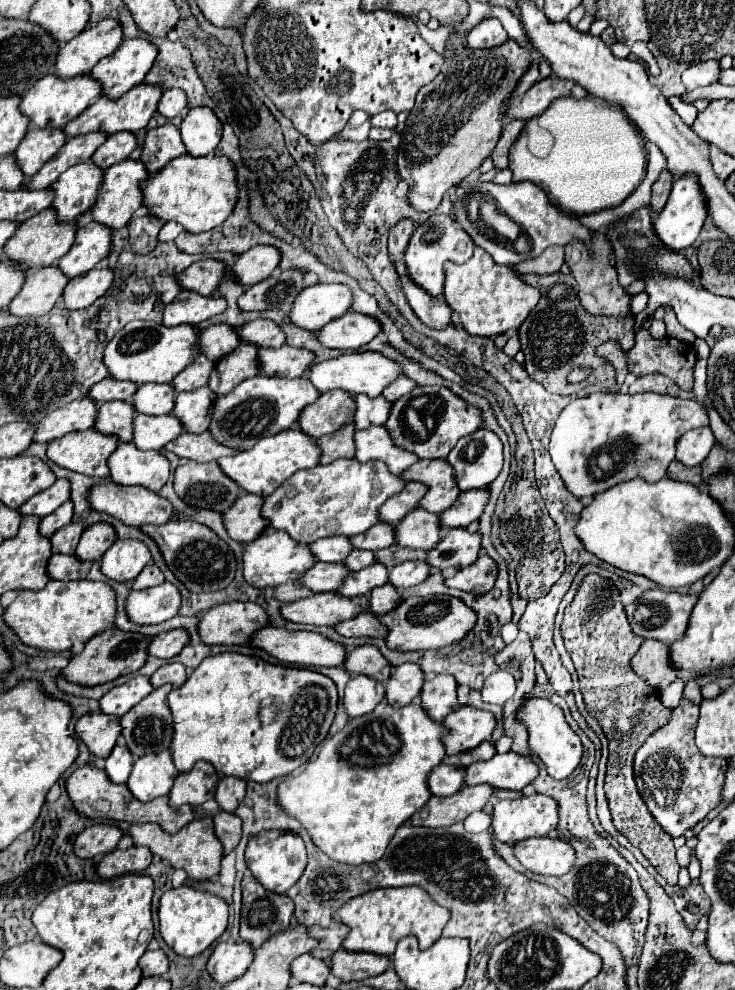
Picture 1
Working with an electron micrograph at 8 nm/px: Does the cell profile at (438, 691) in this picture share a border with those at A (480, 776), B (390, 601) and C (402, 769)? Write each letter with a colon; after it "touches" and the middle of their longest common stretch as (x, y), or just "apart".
A: apart
B: apart
C: touches (428, 714)

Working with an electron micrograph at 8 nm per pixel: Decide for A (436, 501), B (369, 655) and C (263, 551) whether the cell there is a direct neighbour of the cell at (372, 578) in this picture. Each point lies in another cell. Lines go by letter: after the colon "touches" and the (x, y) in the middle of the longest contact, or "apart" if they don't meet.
A: apart
B: apart
C: apart

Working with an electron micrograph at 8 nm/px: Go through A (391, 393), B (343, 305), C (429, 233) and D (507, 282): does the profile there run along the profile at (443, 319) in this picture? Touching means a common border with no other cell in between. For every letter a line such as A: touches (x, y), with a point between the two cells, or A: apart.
A: apart
B: apart
C: touches (421, 287)
D: touches (447, 304)

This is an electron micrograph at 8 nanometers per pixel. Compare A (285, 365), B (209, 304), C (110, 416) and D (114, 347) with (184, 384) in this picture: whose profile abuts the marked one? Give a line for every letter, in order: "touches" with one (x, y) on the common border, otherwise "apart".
A: apart
B: apart
C: apart
D: touches (184, 367)

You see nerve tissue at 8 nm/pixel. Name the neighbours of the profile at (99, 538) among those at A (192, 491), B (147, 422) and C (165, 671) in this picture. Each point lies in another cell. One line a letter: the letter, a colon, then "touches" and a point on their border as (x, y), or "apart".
A: apart
B: apart
C: apart

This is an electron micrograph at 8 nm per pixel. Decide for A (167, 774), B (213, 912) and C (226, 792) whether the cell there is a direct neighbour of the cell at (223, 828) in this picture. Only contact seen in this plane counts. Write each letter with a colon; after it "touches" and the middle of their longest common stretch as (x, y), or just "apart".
A: apart
B: apart
C: touches (227, 811)

